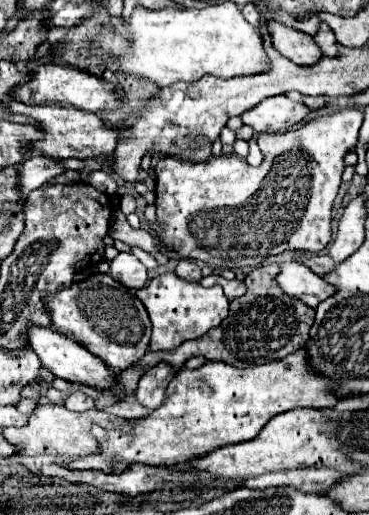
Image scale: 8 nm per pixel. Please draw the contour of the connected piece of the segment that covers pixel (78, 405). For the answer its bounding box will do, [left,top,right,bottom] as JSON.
[65,391,95,411]

